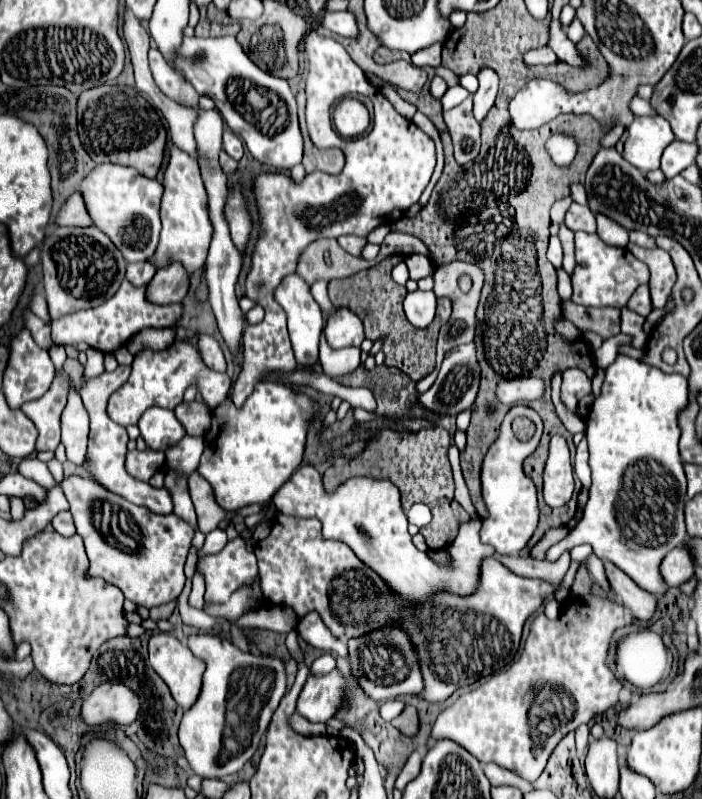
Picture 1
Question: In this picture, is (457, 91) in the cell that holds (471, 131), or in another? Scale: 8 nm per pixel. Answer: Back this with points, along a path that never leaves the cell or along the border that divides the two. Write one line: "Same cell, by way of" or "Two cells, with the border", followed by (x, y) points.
Two cells, with the border (442, 112), (450, 111), (451, 109), (454, 109), (456, 106), (459, 106), (462, 103)

